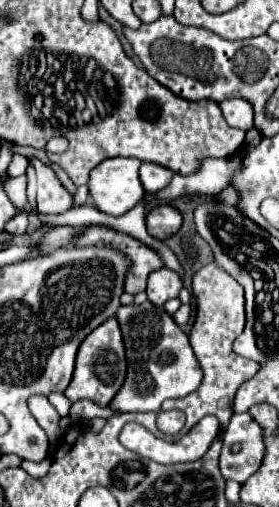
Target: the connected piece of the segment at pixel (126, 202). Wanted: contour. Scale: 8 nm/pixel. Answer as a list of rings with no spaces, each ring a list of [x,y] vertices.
[[[110,158],[98,164],[88,182],[94,206],[112,216],[132,210],[144,196],[138,176],[140,164],[136,158]]]

